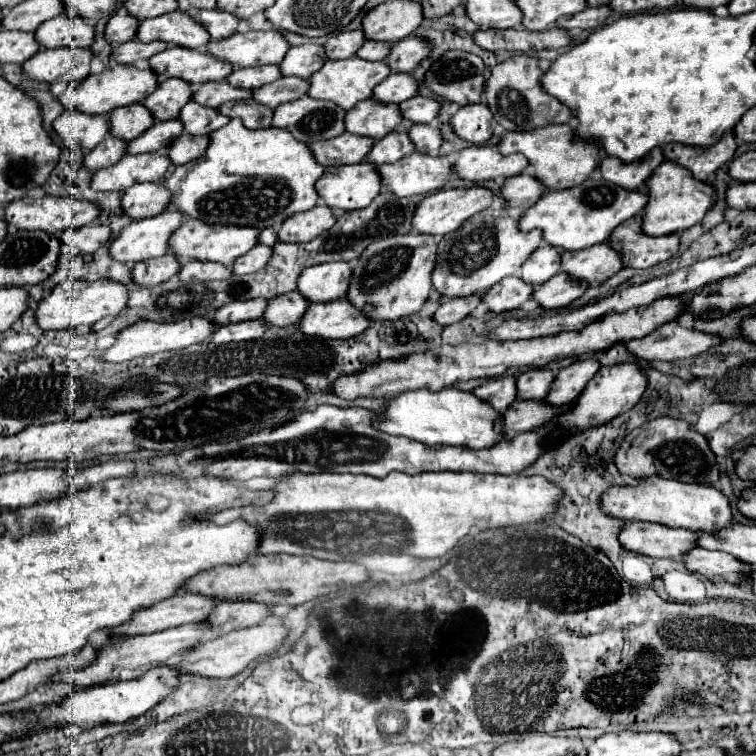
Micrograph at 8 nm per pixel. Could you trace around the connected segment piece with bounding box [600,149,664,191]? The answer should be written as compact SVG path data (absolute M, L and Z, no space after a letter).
M652 149L646 157L632 161L632 163L618 161L616 157L604 157L600 171L602 171L602 177L606 177L606 181L620 185L624 189L636 191L644 187L646 177L650 177L650 173L654 173L654 169L662 161L664 161L662 149Z

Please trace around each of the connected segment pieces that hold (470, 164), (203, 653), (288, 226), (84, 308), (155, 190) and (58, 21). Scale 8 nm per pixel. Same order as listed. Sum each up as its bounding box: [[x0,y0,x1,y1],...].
[[454,145,526,183],[164,625,286,677],[278,203,336,243],[36,279,128,329],[122,183,170,221],[36,11,94,47]]

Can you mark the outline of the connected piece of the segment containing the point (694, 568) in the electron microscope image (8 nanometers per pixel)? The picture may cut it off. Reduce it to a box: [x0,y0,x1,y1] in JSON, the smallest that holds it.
[682,547,752,577]

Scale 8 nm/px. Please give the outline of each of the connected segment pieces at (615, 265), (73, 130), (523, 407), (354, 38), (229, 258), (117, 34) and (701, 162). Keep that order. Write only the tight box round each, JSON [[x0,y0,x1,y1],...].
[[562,243,622,283],[54,109,110,151],[506,401,570,437],[324,29,364,59],[170,221,260,267],[106,13,138,43],[664,131,736,181]]

